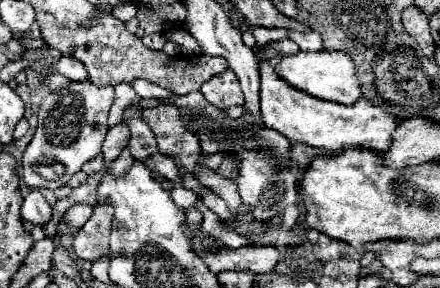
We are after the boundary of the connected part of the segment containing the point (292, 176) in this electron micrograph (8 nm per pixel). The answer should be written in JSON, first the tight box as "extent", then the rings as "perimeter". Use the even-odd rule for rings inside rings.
{"extent":[133,81,297,221],"perimeter":[[[135,81],[133,89],[143,97],[155,97],[161,103],[173,105],[179,109],[183,125],[187,131],[195,133],[201,141],[201,155],[209,157],[215,153],[231,155],[239,161],[239,195],[245,205],[251,207],[251,213],[257,221],[271,219],[287,209],[287,205],[297,203],[297,173],[291,169],[291,141],[285,139],[279,131],[261,125],[255,125],[249,115],[239,119],[227,117],[225,109],[209,105],[201,91],[191,91],[187,95],[173,95],[171,91],[157,87],[149,81]]]}

